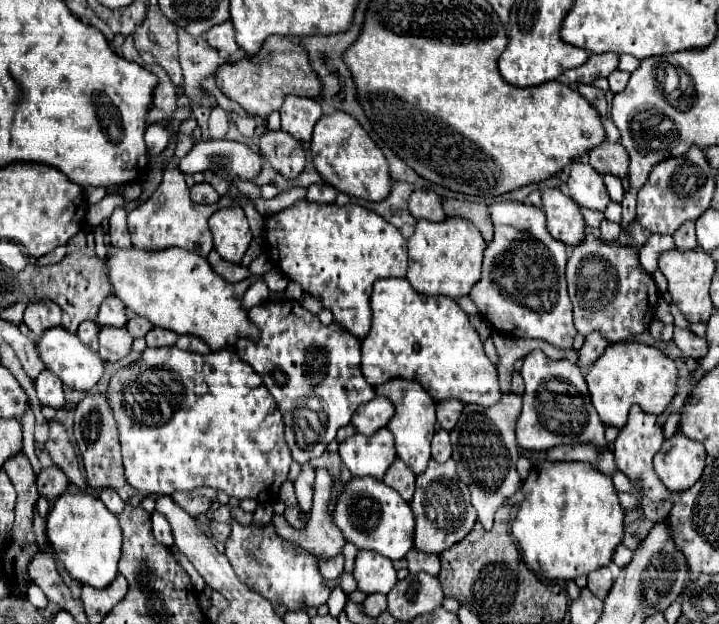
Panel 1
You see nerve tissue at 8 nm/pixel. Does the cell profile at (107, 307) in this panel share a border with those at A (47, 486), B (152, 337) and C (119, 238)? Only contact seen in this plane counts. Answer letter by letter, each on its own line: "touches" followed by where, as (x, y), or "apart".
A: apart
B: apart
C: apart

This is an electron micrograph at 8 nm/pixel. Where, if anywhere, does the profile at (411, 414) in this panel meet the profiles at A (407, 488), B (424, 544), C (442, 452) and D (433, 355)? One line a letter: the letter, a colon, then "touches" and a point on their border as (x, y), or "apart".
A: touches (405, 464)
B: touches (425, 468)
C: touches (430, 443)
D: touches (411, 379)

